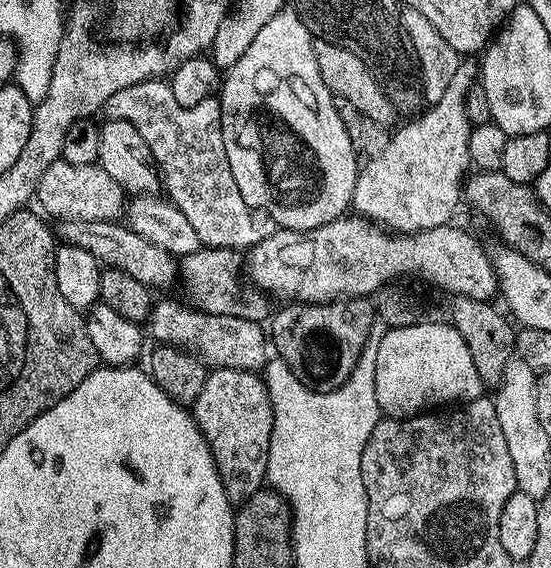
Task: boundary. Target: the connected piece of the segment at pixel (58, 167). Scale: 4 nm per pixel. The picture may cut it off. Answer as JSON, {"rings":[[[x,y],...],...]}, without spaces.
{"rings":[[[57,160],[44,171],[38,183],[37,204],[42,204],[41,212],[54,219],[64,221],[118,221],[123,216],[128,204],[126,190],[104,171],[102,166],[73,165],[64,160]]]}

